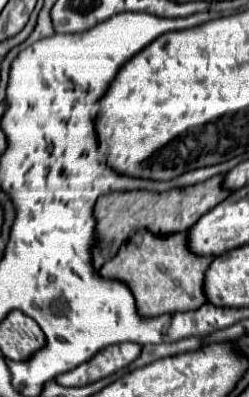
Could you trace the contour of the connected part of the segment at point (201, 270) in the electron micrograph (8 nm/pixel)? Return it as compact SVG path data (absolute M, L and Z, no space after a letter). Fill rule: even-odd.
M136 230L118 250L118 254L100 268L104 278L116 278L132 288L138 312L144 316L160 316L166 312L196 310L206 304L204 274L214 256L198 256L188 248L188 230L158 236L150 230Z

